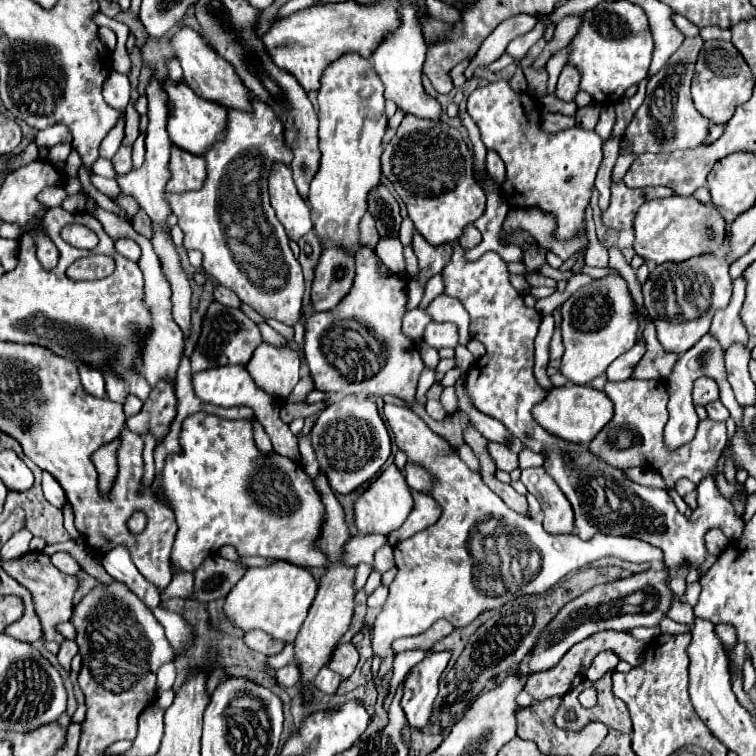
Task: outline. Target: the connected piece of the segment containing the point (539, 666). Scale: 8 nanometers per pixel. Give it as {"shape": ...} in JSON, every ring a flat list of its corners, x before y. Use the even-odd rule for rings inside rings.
{"shape":[[652,567,642,573,634,573,626,579,618,579,612,583,602,583,580,597,566,603,554,619,542,629,542,633,536,637,536,643,528,655,526,661,526,673,540,673,552,669,562,655,578,641,604,631,604,629,616,629,616,631,630,631,634,627,654,627,660,623,660,619,666,615,670,607,670,591,666,587,668,573,662,567],[640,591,640,599,636,601,632,595]]}

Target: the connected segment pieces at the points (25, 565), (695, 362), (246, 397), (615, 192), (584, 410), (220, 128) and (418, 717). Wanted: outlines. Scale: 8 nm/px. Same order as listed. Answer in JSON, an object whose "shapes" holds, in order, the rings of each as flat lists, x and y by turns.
{"shapes":[[[29,552,22,555,20,559,12,559,12,561,2,561,2,567,8,571,8,575,12,575,20,585,24,585,32,597,34,597,34,605,36,605,36,613,40,615,42,627,44,627,44,639,46,641,58,641,62,643,64,637,60,633,56,633,56,625,62,621,68,621,72,615,72,597,76,591,76,581,68,581,68,575,61,573,50,560,50,556,42,552]],[[704,335,696,347,688,349,676,363,676,371,672,371,672,375,666,379,666,387,668,387,668,393,670,393,670,401,668,401,668,411,670,411,670,419,666,423,666,429,664,429,664,445,668,451,676,451,680,449,682,445,690,443,696,435,696,411,694,411,694,405,692,405,692,383,696,381,696,377,700,375,713,375,719,386,719,398,723,405,729,410,730,416,736,421,736,427,740,427,742,423,742,409,737,403,732,388,727,380,727,373,724,363,725,351,720,351,720,345,710,337,710,335]],[[244,365,214,367,214,369,208,369,208,371,194,373,192,375,192,387,194,387,196,397,200,401,204,401,204,403,212,403,212,405,220,405,220,407,242,407,242,405,246,405,246,407,254,409,254,417,262,423,262,427,266,429,266,433,272,437,274,451,280,453,280,455,288,455,290,459,300,461,296,437,292,435,292,431,288,429,288,425,278,415,280,413,280,405,276,403,274,397,270,397,268,393,260,391,260,387,256,387,254,379,248,375,248,371,246,371]],[[614,181,610,205,608,205,608,209,602,211,602,223,614,231,630,231,632,219,634,219,638,207,650,199,650,197,644,196,643,189,633,189,626,187,624,181]],[[566,383,564,387,548,389,546,397,540,403,536,403,536,407,532,409,532,417,548,433,552,433,568,443,588,445,596,437,596,433,612,419,612,401,606,397,606,393,596,391,590,385]],[[164,79,162,87,164,87,164,93,168,95,168,103,172,107,172,113,168,115,168,135,170,135,172,143,192,155,204,155,204,151,212,143,216,143,222,137,222,133,226,131,224,107,216,101,196,95,184,81,176,83,172,79]],[[448,649,426,653,426,657,408,671,402,683,404,695,400,705,406,713,410,727,422,729,424,725,428,725,434,699,438,695,438,681,450,661,450,655,452,651]]]}

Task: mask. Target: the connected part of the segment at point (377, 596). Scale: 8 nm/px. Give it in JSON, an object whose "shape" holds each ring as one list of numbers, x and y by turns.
{"shape":[[385,586,378,587,372,595,367,598,367,613,365,616,365,623,372,630,374,621,377,615,382,610,382,606,385,603,388,596,388,588]]}

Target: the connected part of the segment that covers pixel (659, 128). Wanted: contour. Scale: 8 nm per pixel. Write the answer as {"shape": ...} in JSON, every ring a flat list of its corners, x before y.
{"shape":[[692,37,684,39,680,49,670,55,668,63,648,81,646,99,636,111,634,119,626,127,624,137,628,139,628,147,634,157,650,151,676,151,702,145,708,135,710,121,704,119,692,105,690,97,690,83,694,77,694,63,702,49,702,39]]}

